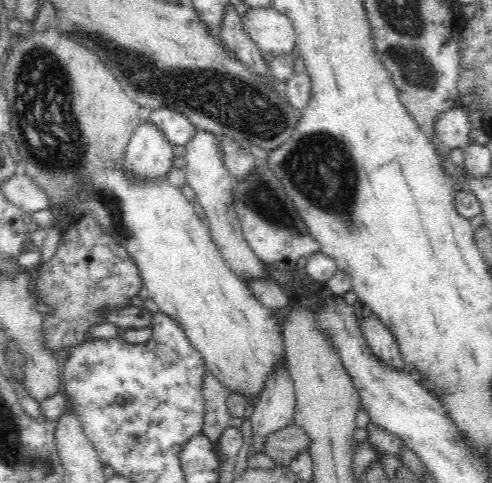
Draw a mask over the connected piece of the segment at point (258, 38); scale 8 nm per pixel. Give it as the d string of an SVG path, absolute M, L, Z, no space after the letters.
M274 7L250 9L241 16L241 21L260 52L277 57L291 54L294 50L294 27L290 19Z

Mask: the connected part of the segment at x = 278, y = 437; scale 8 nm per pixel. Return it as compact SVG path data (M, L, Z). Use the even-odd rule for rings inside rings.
M290 424L272 432L264 442L260 452L266 453L277 464L289 466L296 454L308 450L310 437L296 424Z

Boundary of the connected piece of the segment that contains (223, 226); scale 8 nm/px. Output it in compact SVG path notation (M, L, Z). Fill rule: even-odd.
M196 129L192 138L184 144L182 157L185 160L182 170L186 175L187 184L196 196L195 205L203 215L209 233L224 257L226 265L244 282L253 279L270 279L265 264L256 256L243 235L241 222L234 206L233 180L225 167L218 135L207 130Z

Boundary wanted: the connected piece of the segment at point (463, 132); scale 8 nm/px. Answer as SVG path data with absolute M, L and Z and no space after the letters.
M461 105L448 108L442 114L438 114L432 129L448 148L466 148L470 143L468 140L468 132L471 129L470 120L468 112Z

